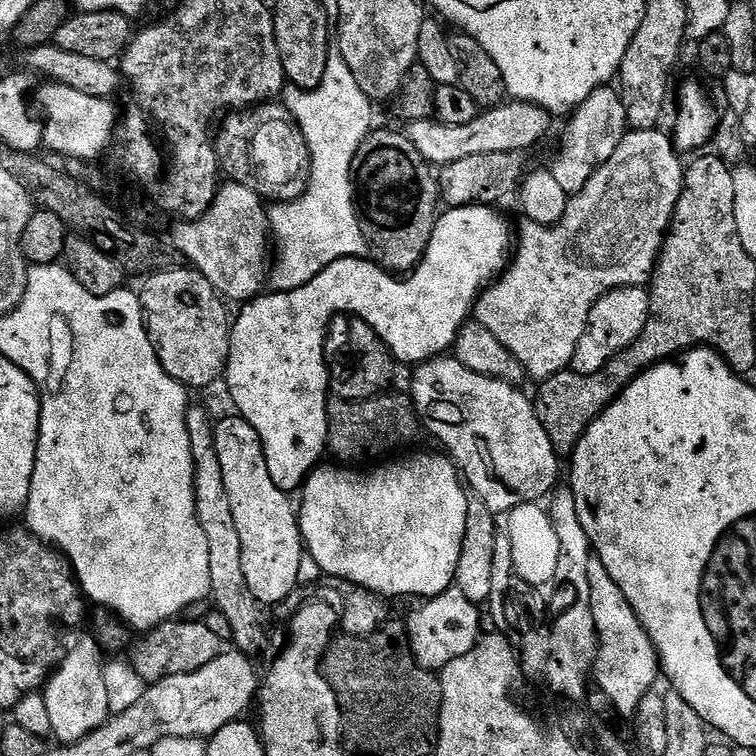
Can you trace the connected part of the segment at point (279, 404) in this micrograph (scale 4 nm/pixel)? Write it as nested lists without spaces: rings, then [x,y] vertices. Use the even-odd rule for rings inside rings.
[[[468,204],[464,208],[448,208],[445,211],[445,216],[443,213],[436,221],[434,234],[430,238],[430,246],[426,250],[426,254],[421,258],[420,265],[414,271],[407,273],[403,278],[397,278],[393,273],[385,272],[379,264],[373,264],[371,259],[351,256],[326,266],[326,270],[322,270],[322,274],[310,278],[310,282],[306,282],[306,286],[302,286],[298,290],[290,290],[289,292],[269,291],[267,294],[257,296],[254,300],[247,301],[241,307],[244,309],[237,316],[235,313],[234,319],[230,324],[230,350],[228,351],[228,367],[226,369],[228,392],[232,395],[233,402],[236,403],[235,411],[243,420],[250,422],[250,426],[254,426],[254,430],[258,430],[258,438],[262,438],[262,450],[266,454],[266,466],[270,470],[270,478],[274,478],[274,486],[278,486],[286,493],[295,493],[295,488],[297,491],[304,481],[307,480],[309,474],[312,473],[312,469],[321,463],[320,455],[325,455],[328,446],[328,401],[330,399],[330,389],[328,387],[326,350],[324,354],[324,339],[328,336],[328,323],[331,322],[332,316],[338,315],[339,312],[353,312],[351,315],[355,319],[366,321],[380,335],[382,342],[386,342],[386,346],[391,350],[393,357],[401,365],[409,364],[409,366],[415,366],[423,364],[426,360],[433,360],[435,356],[445,355],[455,345],[458,330],[463,324],[468,323],[473,315],[476,307],[476,297],[497,276],[503,273],[506,265],[509,263],[510,253],[514,248],[514,232],[513,229],[512,232],[508,229],[507,222],[496,211],[495,207],[487,204]]]

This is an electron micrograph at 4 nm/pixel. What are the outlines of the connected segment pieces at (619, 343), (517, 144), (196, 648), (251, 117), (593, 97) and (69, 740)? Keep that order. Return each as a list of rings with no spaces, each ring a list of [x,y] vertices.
[[[643,287],[639,288],[615,288],[610,290],[594,306],[588,315],[586,330],[578,342],[578,350],[574,350],[571,371],[578,374],[598,374],[614,354],[626,350],[642,334],[646,326],[646,318],[650,314],[649,293]]]
[[[509,99],[496,108],[483,109],[476,115],[474,122],[466,122],[466,126],[441,124],[435,119],[413,120],[407,125],[406,135],[429,165],[443,166],[474,154],[527,153],[528,148],[543,142],[544,135],[552,128],[552,120],[553,113],[547,112],[542,106],[525,100]]]
[[[173,618],[143,633],[139,639],[132,648],[130,663],[145,682],[165,680],[167,676],[202,670],[202,666],[214,662],[214,658],[218,658],[226,648],[226,644],[199,620]]]
[[[280,102],[258,104],[255,108],[225,115],[219,121],[214,132],[214,143],[221,173],[231,183],[246,186],[246,190],[254,190],[265,202],[287,202],[297,200],[307,189],[312,180],[312,159],[306,138],[297,126],[296,119]]]
[[[612,86],[594,90],[594,94],[590,94],[590,98],[586,98],[586,102],[578,105],[576,111],[571,113],[567,120],[568,129],[564,132],[564,145],[561,146],[556,161],[550,164],[550,170],[557,182],[562,186],[562,190],[566,190],[569,194],[575,194],[582,190],[582,186],[586,186],[586,182],[590,182],[592,175],[607,162],[610,154],[614,154],[614,150],[618,150],[618,142],[622,142],[622,138],[630,129],[624,97]]]
[[[80,636],[70,641],[68,653],[59,657],[42,689],[46,711],[50,714],[52,736],[60,739],[57,741],[61,745],[73,744],[86,738],[86,734],[105,724],[110,715],[103,686],[102,660],[96,657],[98,644],[93,637],[92,640],[88,636]]]

